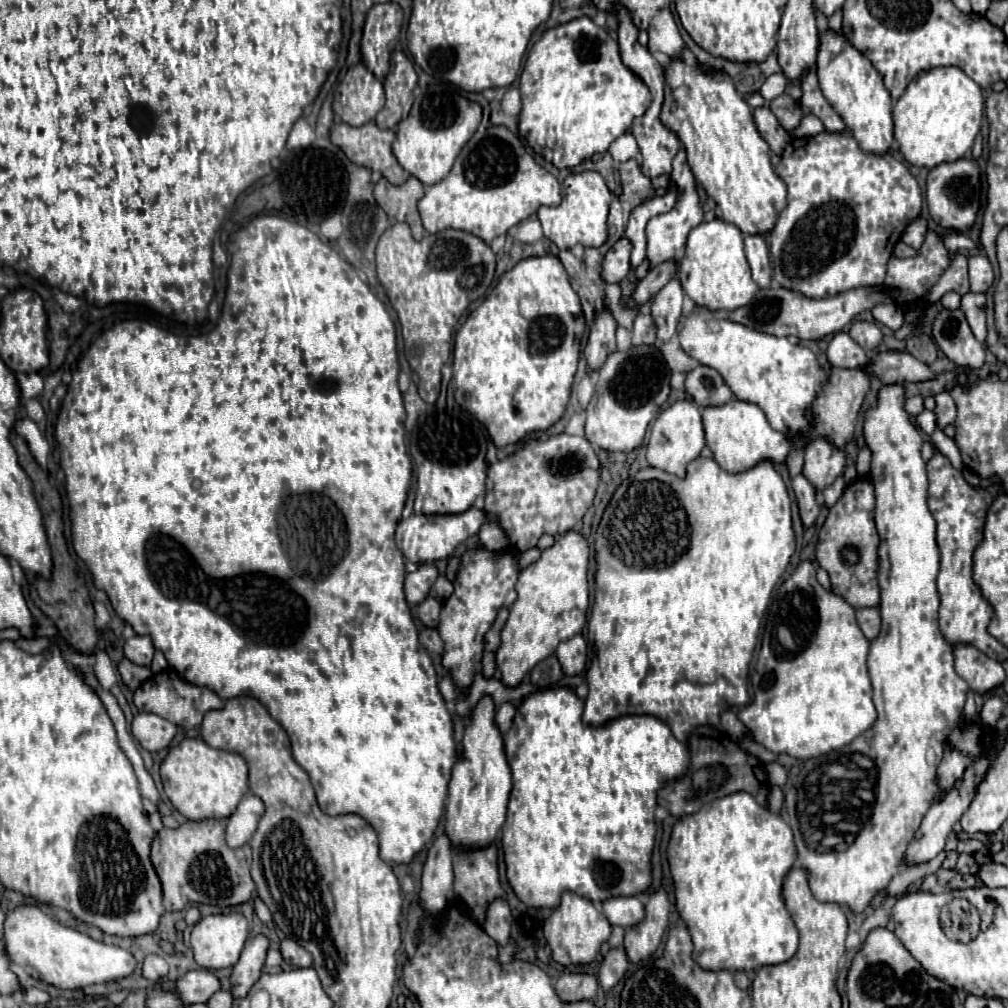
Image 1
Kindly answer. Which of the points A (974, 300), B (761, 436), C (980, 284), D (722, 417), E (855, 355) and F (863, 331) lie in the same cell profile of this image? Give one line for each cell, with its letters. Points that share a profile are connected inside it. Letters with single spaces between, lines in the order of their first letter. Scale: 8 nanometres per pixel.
A
B D
C
E
F

